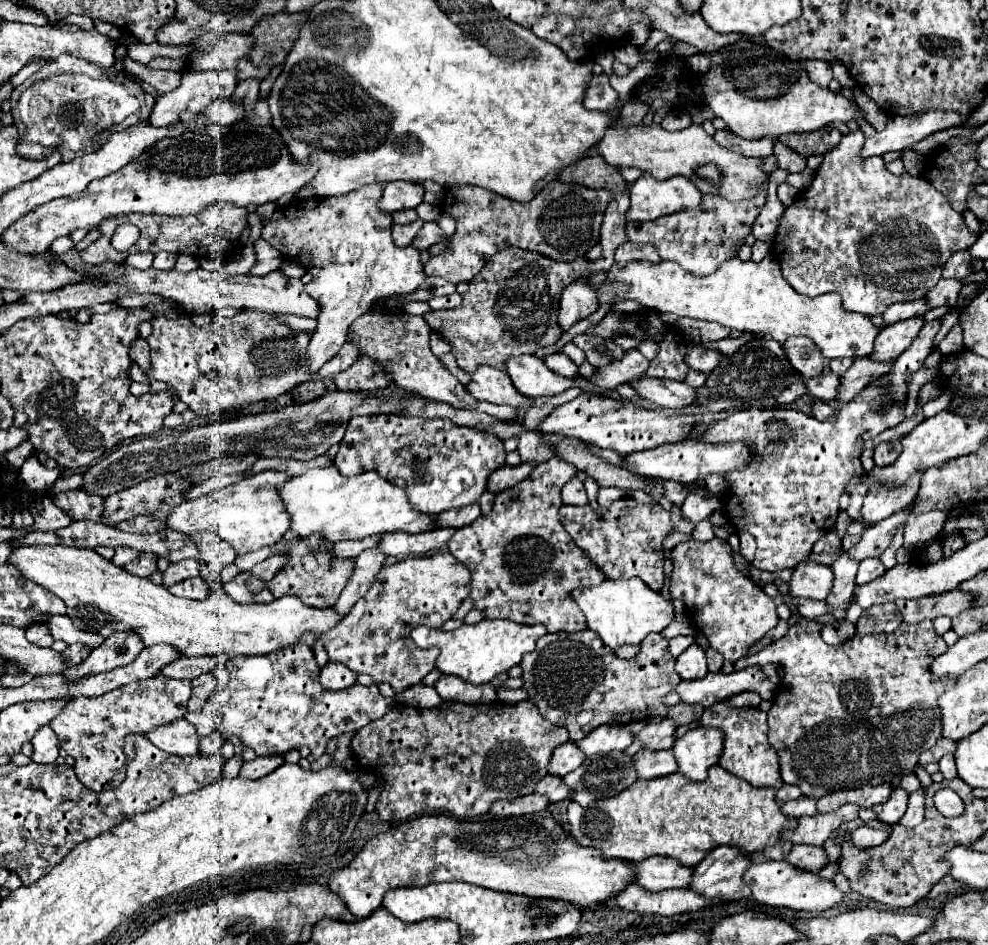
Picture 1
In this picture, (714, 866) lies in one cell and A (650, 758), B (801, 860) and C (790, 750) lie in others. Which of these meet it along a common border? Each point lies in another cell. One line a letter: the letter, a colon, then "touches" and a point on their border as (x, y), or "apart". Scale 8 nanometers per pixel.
A: apart
B: apart
C: apart

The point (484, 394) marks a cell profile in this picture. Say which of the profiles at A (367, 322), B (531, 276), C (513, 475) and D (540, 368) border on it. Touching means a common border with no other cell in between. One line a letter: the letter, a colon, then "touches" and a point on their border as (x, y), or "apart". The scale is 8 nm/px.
A: touches (487, 401)
B: touches (486, 364)
C: apart
D: touches (514, 385)

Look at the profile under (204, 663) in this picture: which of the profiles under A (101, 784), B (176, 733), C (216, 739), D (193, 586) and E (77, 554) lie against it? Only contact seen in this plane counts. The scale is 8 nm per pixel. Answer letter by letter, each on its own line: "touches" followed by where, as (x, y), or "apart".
A: touches (174, 677)
B: apart
C: apart
D: apart
E: touches (201, 655)

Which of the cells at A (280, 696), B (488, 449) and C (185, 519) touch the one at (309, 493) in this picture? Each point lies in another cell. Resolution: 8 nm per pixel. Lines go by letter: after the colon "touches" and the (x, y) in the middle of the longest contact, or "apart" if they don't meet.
A: apart
B: touches (388, 482)
C: touches (283, 502)

